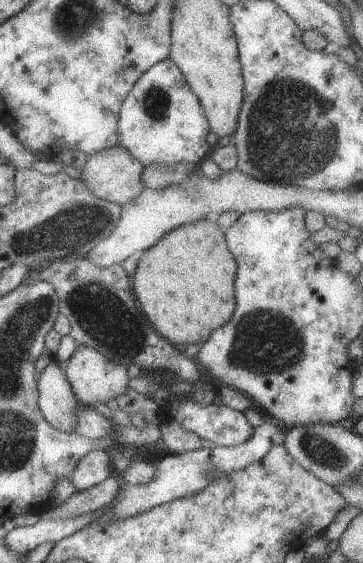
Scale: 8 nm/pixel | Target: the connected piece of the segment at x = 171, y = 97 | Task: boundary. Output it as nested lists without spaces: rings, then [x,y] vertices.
[[[172,58],[142,76],[124,104],[119,127],[120,144],[146,167],[181,163],[202,165],[215,149],[208,142],[211,131],[202,102]]]

